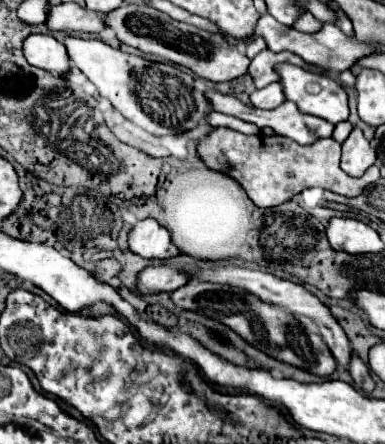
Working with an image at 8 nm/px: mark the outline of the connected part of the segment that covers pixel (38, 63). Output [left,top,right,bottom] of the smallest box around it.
[24,35,70,75]

